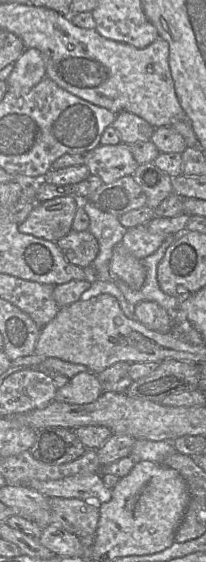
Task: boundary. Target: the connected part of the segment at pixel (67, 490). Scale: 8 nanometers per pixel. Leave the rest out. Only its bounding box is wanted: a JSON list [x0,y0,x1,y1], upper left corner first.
[28,474,112,508]

